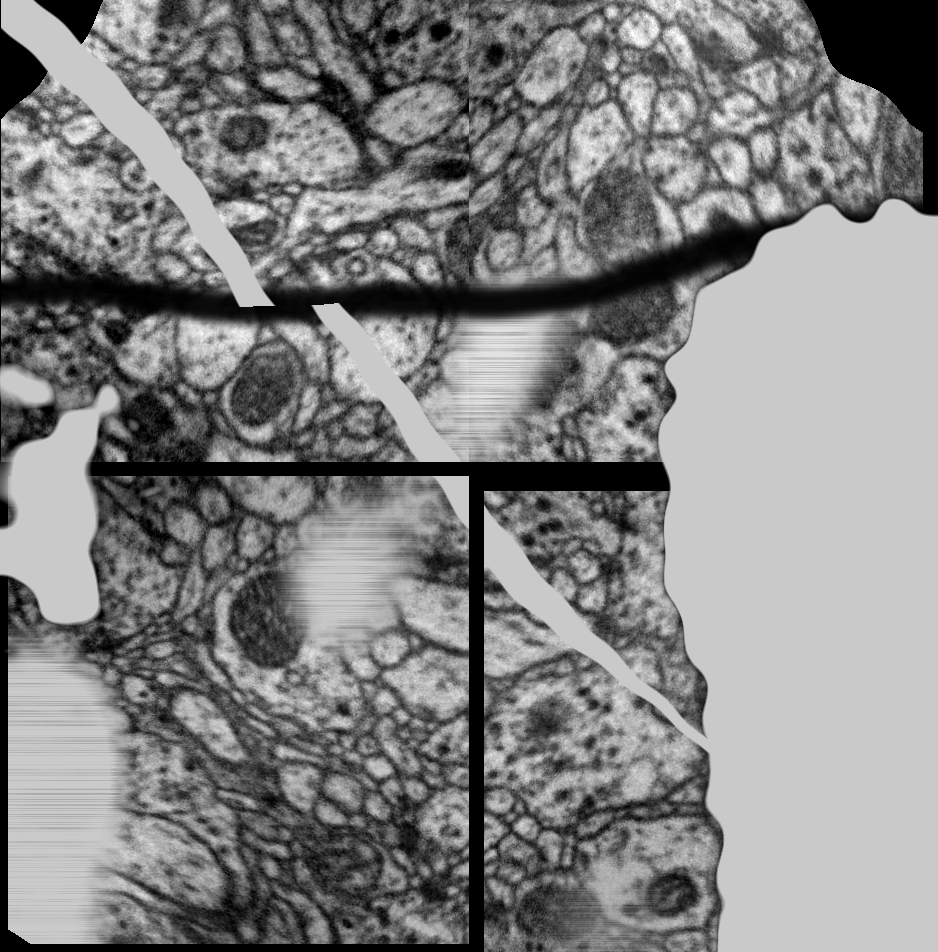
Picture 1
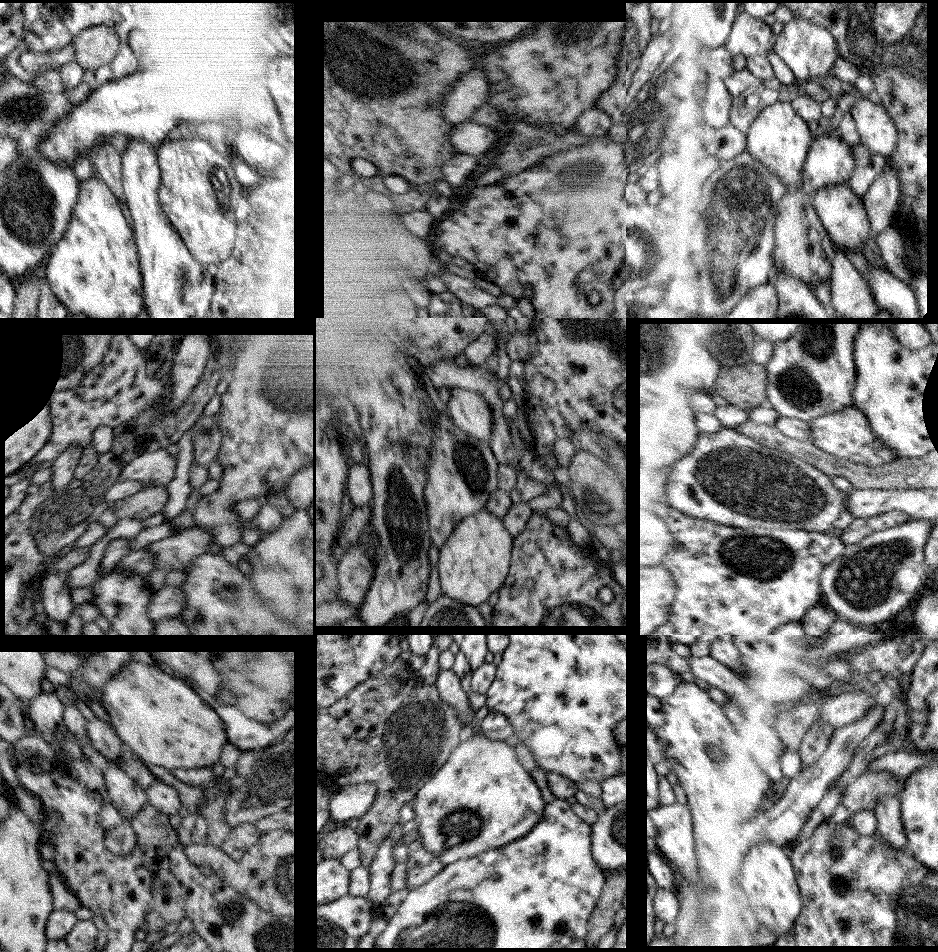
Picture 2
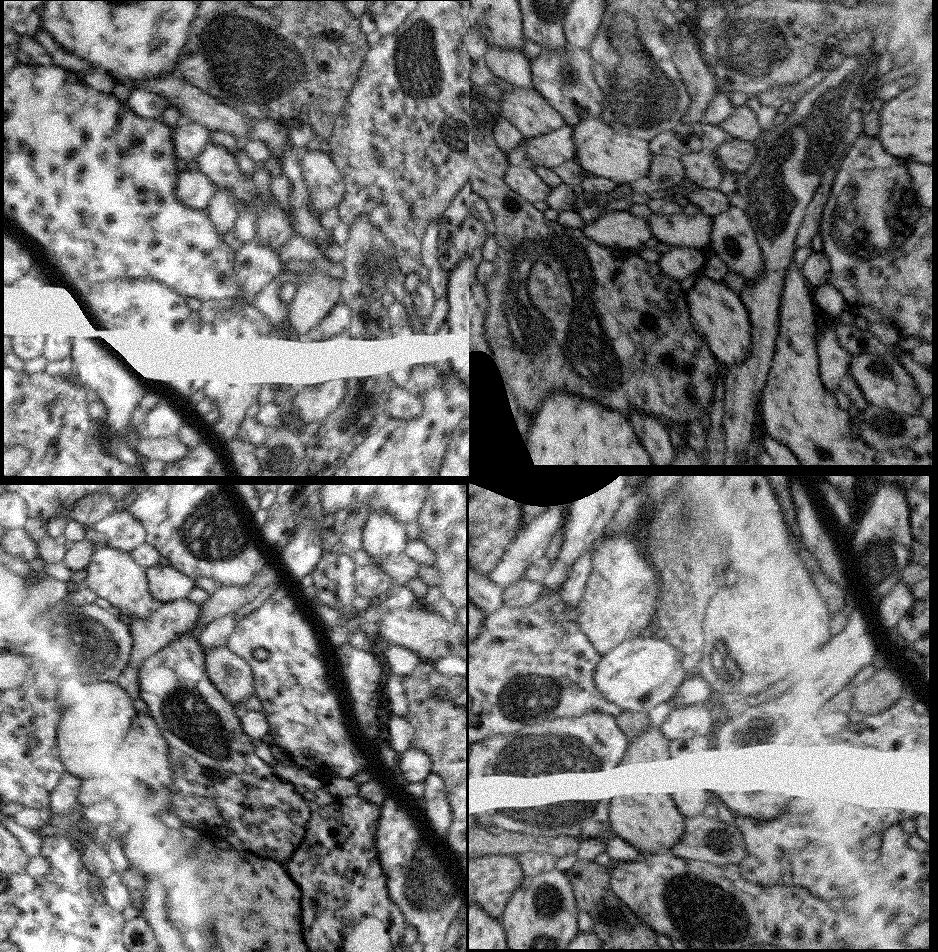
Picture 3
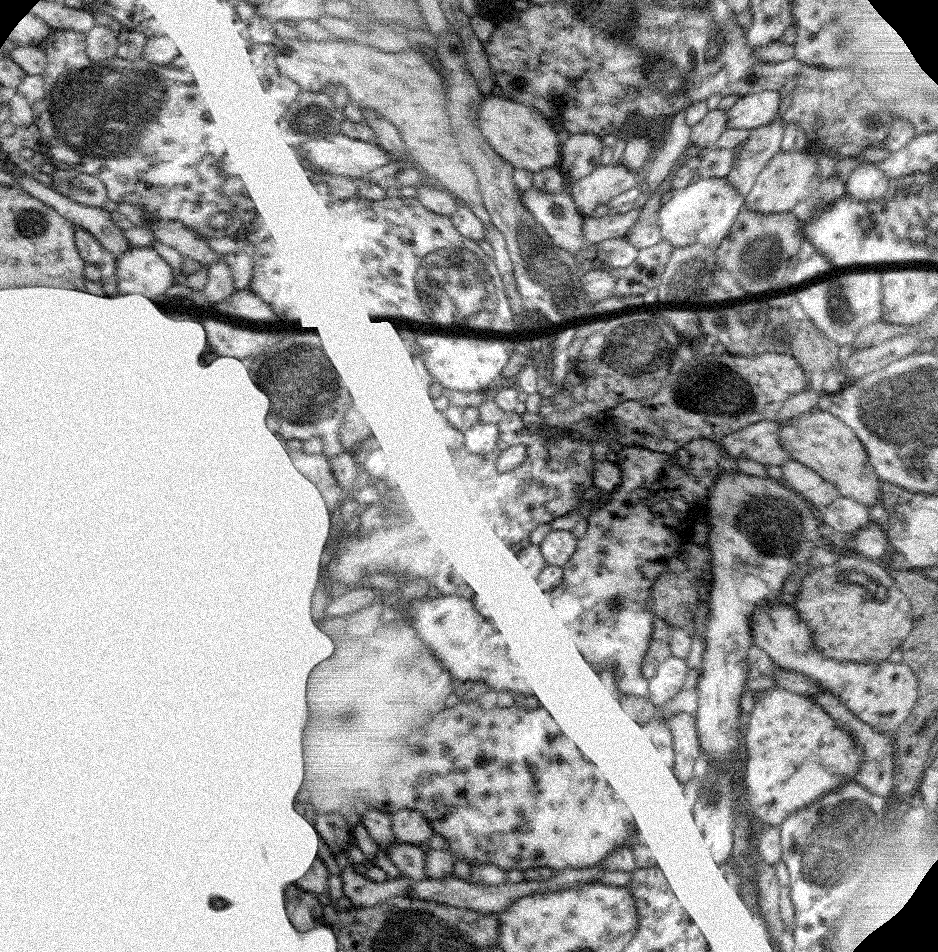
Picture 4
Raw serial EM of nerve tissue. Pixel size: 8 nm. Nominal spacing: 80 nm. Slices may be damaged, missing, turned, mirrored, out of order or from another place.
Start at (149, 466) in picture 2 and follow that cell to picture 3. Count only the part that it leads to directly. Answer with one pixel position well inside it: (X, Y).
(316, 403)

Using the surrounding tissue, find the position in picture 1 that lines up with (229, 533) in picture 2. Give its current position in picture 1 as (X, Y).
(396, 733)

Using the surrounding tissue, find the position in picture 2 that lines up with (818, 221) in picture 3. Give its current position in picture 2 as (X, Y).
(650, 52)

